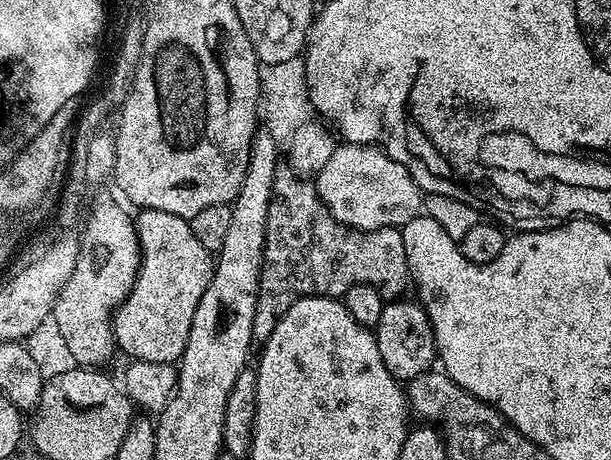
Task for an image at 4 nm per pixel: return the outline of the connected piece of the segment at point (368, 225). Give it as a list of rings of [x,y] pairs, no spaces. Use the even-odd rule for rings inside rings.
[[[341,143],[334,154],[330,154],[330,162],[326,162],[326,166],[322,166],[322,170],[316,173],[314,183],[317,196],[338,222],[342,222],[347,228],[361,228],[364,232],[379,228],[400,228],[413,220],[422,208],[421,190],[406,166],[388,157],[383,148],[371,144]]]

